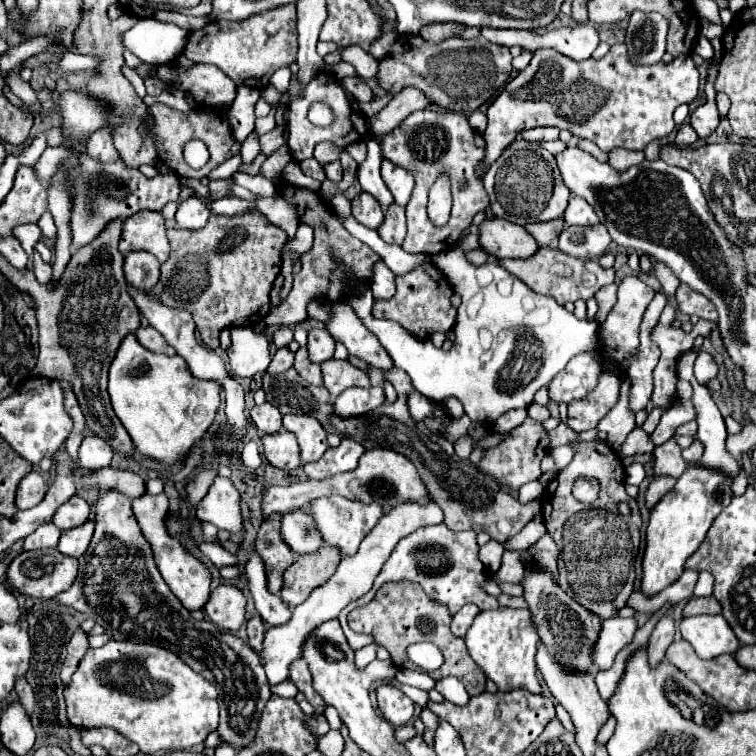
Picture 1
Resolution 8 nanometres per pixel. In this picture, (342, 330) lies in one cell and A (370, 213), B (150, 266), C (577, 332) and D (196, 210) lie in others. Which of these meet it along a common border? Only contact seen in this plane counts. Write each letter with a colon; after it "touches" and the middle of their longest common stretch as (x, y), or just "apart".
A: apart
B: apart
C: touches (370, 331)
D: apart

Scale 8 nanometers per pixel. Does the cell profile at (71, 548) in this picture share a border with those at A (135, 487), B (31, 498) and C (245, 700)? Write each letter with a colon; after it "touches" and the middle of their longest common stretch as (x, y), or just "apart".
A: apart
B: apart
C: touches (90, 539)

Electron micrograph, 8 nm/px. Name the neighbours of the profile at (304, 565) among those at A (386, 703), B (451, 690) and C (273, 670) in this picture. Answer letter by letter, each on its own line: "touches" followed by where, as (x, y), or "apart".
A: apart
B: apart
C: touches (320, 586)

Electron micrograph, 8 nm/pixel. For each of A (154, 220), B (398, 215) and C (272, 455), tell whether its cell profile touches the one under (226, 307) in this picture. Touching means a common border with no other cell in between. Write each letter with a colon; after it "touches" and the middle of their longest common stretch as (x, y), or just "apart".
A: touches (169, 245)
B: apart
C: apart

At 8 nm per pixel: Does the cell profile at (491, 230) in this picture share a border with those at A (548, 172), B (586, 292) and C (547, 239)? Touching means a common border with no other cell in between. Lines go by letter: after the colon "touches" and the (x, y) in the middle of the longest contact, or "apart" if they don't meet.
A: touches (510, 220)
B: touches (517, 258)
C: touches (532, 236)

